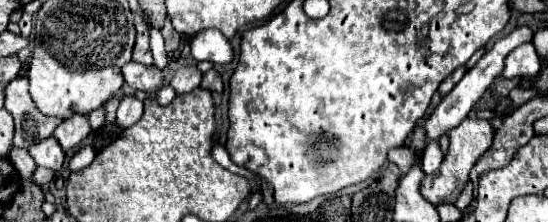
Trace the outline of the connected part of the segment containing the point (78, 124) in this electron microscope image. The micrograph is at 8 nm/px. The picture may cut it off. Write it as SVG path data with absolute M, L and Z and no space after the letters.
M74 113L74 117L68 117L64 119L56 131L54 131L54 137L58 139L58 143L62 145L64 151L76 147L82 139L86 139L90 135L92 127L90 127L90 121L88 121L88 115L84 113Z

